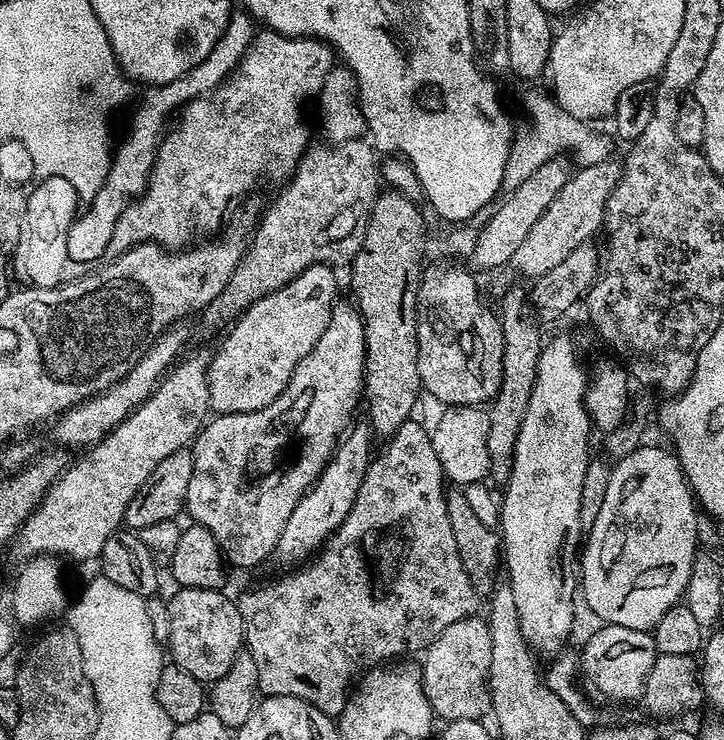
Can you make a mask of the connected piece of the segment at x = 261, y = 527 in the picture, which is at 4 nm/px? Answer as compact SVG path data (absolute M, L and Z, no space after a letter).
M337 302L333 304L330 322L326 322L326 330L322 330L322 338L318 338L314 350L310 354L306 354L306 358L302 358L302 362L298 362L286 390L282 390L282 394L278 394L278 398L274 398L274 402L270 402L270 406L253 412L226 412L213 415L196 433L190 445L190 451L194 458L194 474L190 474L190 490L186 490L186 498L184 499L186 512L192 515L191 519L195 523L202 525L214 536L216 543L222 549L223 559L227 563L229 560L236 568L256 568L268 555L270 557L273 555L276 539L282 534L290 514L294 514L294 506L306 494L308 487L322 474L322 470L332 456L332 451L340 442L340 437L353 423L352 411L355 410L356 403L361 403L364 391L364 323L355 303L347 303Z

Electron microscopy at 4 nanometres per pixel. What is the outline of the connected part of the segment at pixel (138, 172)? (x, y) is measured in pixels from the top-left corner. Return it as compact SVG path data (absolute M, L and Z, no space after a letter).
M233 11L232 21L226 26L222 38L214 46L210 54L194 70L182 74L182 78L174 78L174 82L166 82L143 89L144 97L132 116L132 125L124 137L119 137L112 154L112 165L104 185L98 190L98 194L92 200L87 201L88 208L79 213L70 226L68 235L68 252L77 262L83 260L96 260L100 255L105 255L110 238L114 234L114 226L120 215L124 213L129 203L141 196L148 186L148 173L152 171L156 161L156 151L161 140L164 139L166 129L169 127L168 115L190 103L195 96L207 96L220 87L228 79L229 72L236 69L240 59L246 54L246 50L252 45L254 39L253 17L247 11Z

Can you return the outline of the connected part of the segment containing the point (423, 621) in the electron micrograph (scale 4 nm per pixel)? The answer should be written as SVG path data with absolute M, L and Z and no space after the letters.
M413 418L402 422L402 426L398 426L396 433L387 441L388 449L385 450L384 456L373 455L366 470L366 478L362 478L362 486L358 486L358 498L354 498L354 506L350 506L350 514L346 514L336 532L323 542L319 551L311 557L310 563L295 570L288 570L281 580L276 580L273 584L260 584L257 588L250 589L238 600L240 617L244 623L244 644L246 651L254 658L254 666L258 666L258 686L264 696L302 698L322 710L322 714L339 717L344 702L350 695L352 676L359 677L365 670L407 657L404 656L407 652L423 653L432 640L438 638L448 626L477 611L475 608L478 597L474 586L470 586L470 578L466 578L466 570L454 542L454 530L450 530L450 514L446 514L446 477L438 462L438 454L434 454L432 433L427 427L423 428L418 420Z

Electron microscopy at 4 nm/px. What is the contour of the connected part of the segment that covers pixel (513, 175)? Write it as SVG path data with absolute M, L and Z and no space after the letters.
M532 88L524 96L524 112L526 115L528 115L528 125L526 125L525 128L521 130L521 132L519 129L519 131L517 131L515 135L513 135L512 149L510 150L510 154L506 158L506 170L504 171L504 177L502 178L502 182L500 183L501 193L507 194L514 191L516 187L519 184L521 184L526 178L530 178L530 174L534 174L534 170L538 170L538 166L542 166L547 162L547 160L551 160L553 158L559 157L561 154L568 154L564 152L572 152L573 157L571 156L571 159L573 161L575 161L574 159L576 159L577 161L575 163L579 165L579 167L581 168L585 168L586 166L594 166L598 162L602 162L603 160L609 159L609 157L613 155L612 144L610 141L607 140L606 137L603 136L602 133L595 132L595 130L592 129L595 127L589 126L587 123L585 123L585 121L579 120L578 118L574 118L574 114L566 114L566 110L562 110L562 106L558 106L555 102L555 99L553 99L553 97L549 95L549 93L545 91L545 89L544 89L544 92L540 88Z

